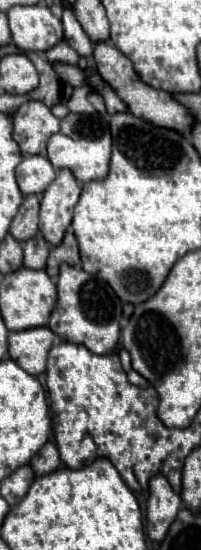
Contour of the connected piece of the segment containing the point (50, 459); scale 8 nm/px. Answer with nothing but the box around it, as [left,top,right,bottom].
[31,443,61,475]

